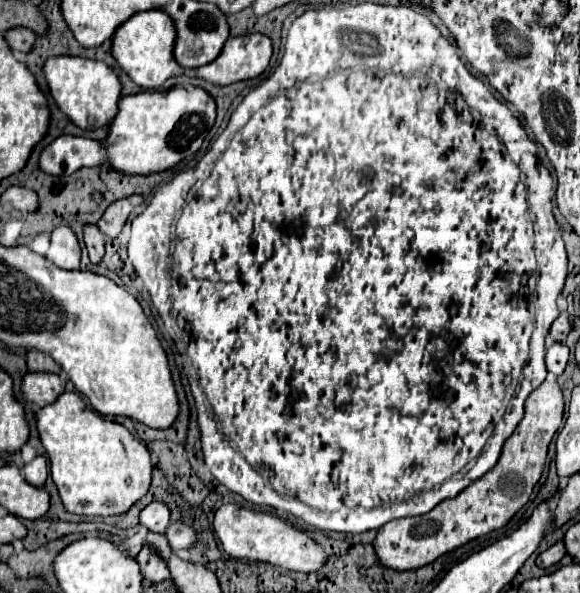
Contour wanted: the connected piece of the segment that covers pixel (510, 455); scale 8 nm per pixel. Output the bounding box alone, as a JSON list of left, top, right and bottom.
[374,381,564,571]

